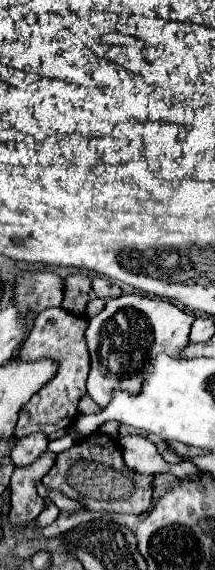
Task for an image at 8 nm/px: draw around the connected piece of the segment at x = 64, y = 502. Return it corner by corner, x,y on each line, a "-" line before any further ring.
38,484
38,494
40,494
42,498
44,498
44,494
46,494
46,496
52,496
54,504
56,504
62,512
80,512
80,510
86,510
86,506
84,506
82,502
76,502
76,500
70,500
68,496
62,496
62,494
58,494
58,492
46,490
46,488
42,488
42,484

